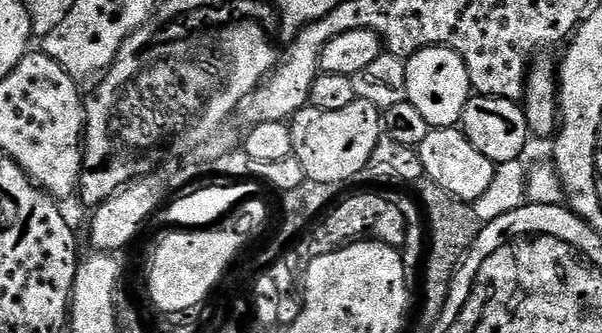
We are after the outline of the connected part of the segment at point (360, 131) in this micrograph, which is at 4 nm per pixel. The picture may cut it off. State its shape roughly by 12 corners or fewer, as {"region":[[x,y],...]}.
{"region":[[365,100],[305,106],[290,121],[292,156],[314,182],[347,185],[382,135]]}

